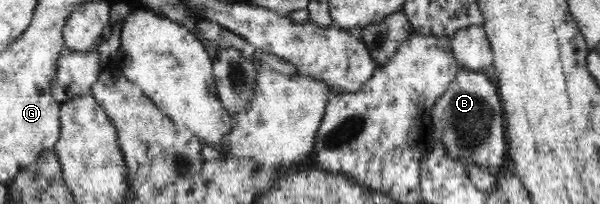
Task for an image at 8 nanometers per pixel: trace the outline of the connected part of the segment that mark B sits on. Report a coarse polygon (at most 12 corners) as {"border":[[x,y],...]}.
{"border":[[460,67],[433,103],[455,159],[493,172],[508,155],[497,83]]}

